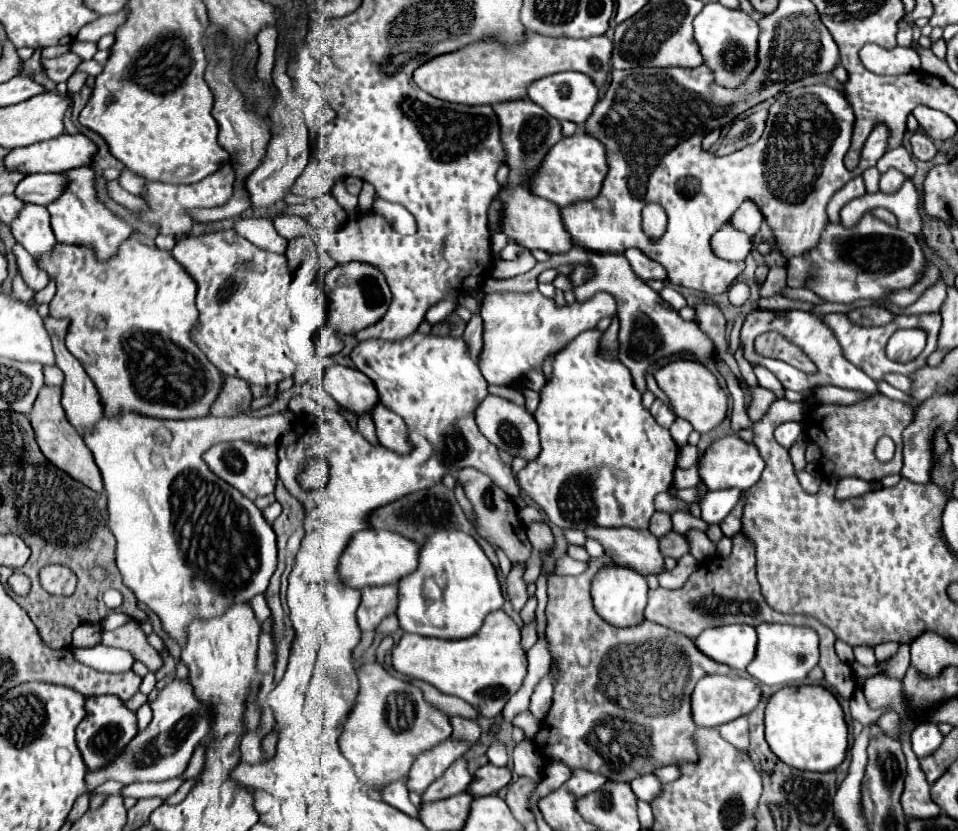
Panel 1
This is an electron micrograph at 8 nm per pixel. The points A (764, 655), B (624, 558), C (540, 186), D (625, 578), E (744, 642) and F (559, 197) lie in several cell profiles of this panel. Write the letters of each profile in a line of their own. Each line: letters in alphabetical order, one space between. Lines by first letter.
A
B
C F
D
E

